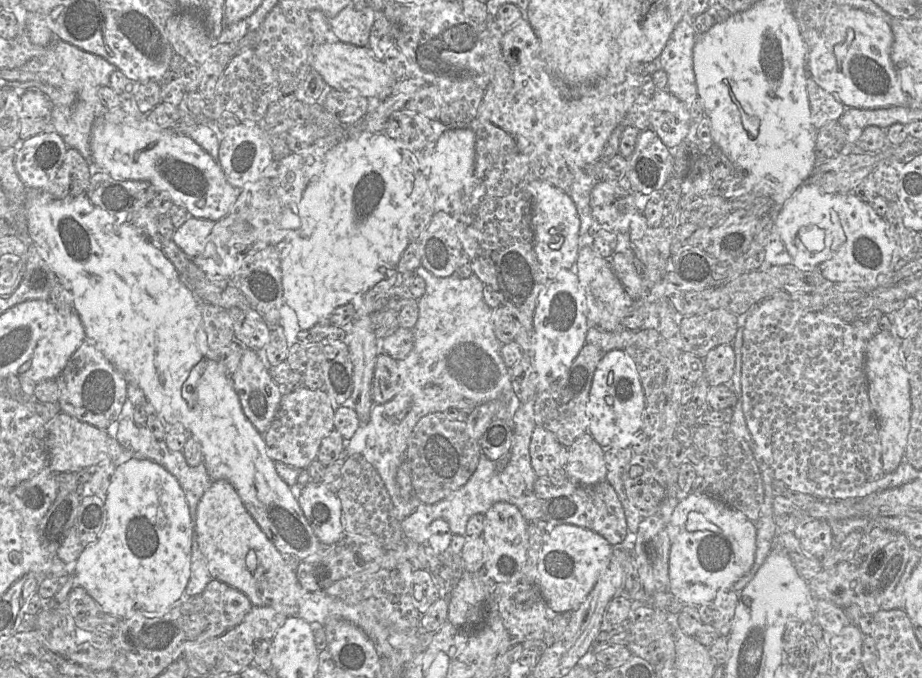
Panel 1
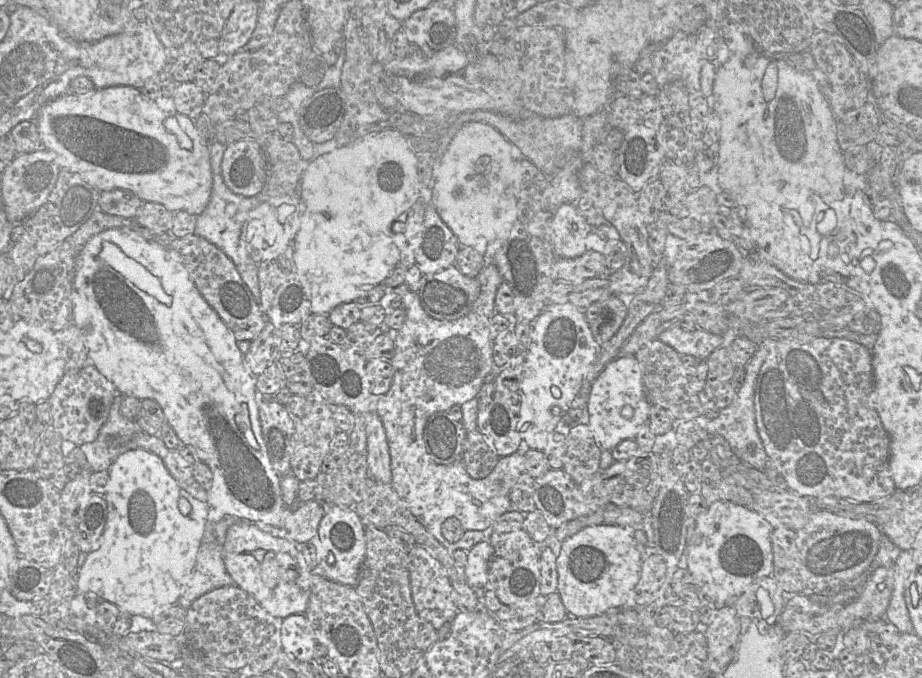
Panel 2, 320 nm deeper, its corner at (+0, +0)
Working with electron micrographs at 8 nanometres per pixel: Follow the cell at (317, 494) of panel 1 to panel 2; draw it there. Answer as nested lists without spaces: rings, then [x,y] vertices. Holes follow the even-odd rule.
[[[327,506],[317,534],[311,540],[316,547],[318,566],[329,580],[355,587],[366,556],[365,528],[353,508]]]

